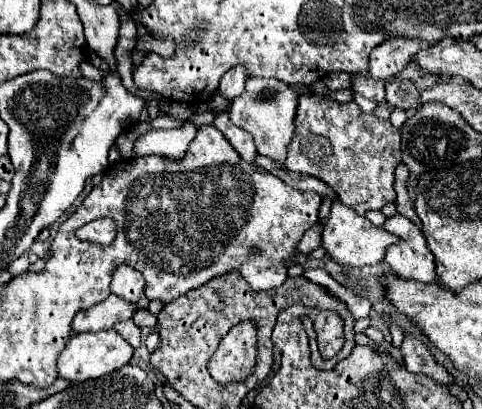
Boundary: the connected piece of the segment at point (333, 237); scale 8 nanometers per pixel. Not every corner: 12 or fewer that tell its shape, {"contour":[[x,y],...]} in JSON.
{"contour":[[333,203],[321,247],[339,265],[383,261],[397,237]]}

